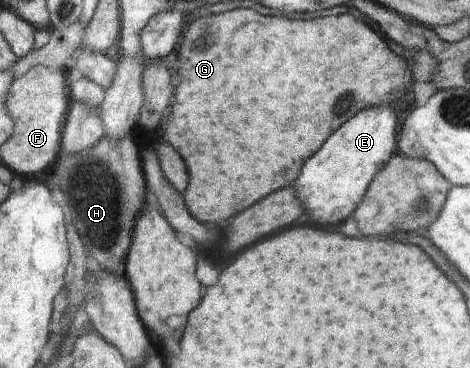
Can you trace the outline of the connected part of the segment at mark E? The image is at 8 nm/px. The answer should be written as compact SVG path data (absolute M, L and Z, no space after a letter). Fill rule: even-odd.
M391 101L383 107L359 111L351 123L343 123L343 127L327 139L327 147L323 147L319 155L307 159L307 167L303 167L303 175L299 175L293 187L315 221L325 225L345 222L361 205L375 175L384 169L391 155L397 153L395 131L397 119L401 119L399 105L401 101Z

